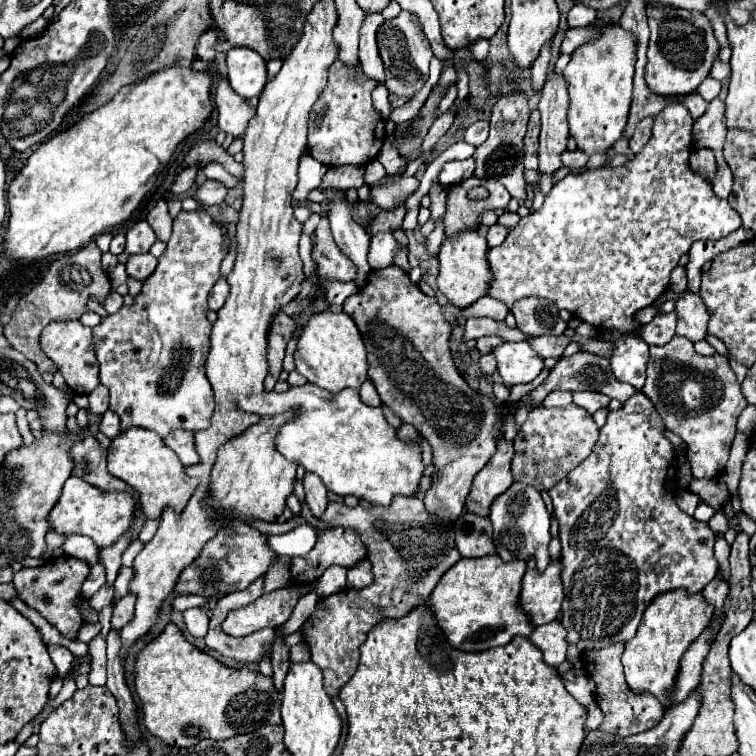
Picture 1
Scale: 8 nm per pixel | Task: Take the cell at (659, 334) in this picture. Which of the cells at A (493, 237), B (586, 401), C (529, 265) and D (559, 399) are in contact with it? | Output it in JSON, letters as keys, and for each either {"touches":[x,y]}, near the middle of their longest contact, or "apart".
{"A":"apart","B":"apart","C":{"touches":[640,337]},"D":"apart"}

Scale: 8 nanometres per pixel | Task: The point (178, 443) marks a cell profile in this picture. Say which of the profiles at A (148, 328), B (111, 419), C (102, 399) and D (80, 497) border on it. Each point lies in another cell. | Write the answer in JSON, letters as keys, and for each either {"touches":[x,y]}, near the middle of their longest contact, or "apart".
{"A":{"touches":[179,428]},"B":"apart","C":"apart","D":"apart"}

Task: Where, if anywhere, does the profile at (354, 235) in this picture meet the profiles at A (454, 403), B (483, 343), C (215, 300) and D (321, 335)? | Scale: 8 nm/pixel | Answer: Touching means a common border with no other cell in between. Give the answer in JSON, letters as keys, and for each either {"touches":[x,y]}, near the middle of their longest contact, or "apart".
{"A":{"touches":[366,279]},"B":"apart","C":"apart","D":"apart"}

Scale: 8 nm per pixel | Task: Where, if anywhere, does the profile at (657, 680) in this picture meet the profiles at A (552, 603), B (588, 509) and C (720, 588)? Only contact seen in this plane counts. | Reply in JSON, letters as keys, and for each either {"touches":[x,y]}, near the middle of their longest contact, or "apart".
{"A":"apart","B":{"touches":[651,601]},"C":{"touches":[708,602]}}

